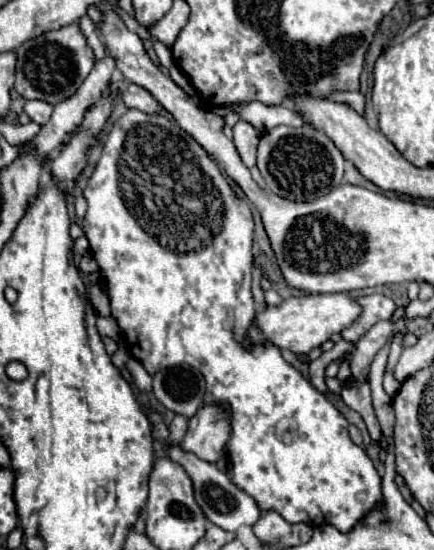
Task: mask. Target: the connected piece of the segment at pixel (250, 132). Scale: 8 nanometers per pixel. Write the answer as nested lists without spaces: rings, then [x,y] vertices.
[[[237,121],[233,127],[233,143],[247,167],[255,165],[255,155],[257,155],[257,143],[259,143],[259,133],[255,131],[253,125],[245,121]]]

